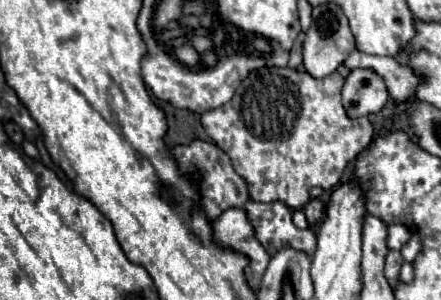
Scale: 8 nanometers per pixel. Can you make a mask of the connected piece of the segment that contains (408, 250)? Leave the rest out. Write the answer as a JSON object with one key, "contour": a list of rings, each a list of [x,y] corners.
{"contour":[[[413,232],[411,240],[401,248],[401,256],[403,256],[405,262],[413,262],[413,258],[417,256],[419,250],[421,250],[421,238],[419,238],[417,232]]]}

